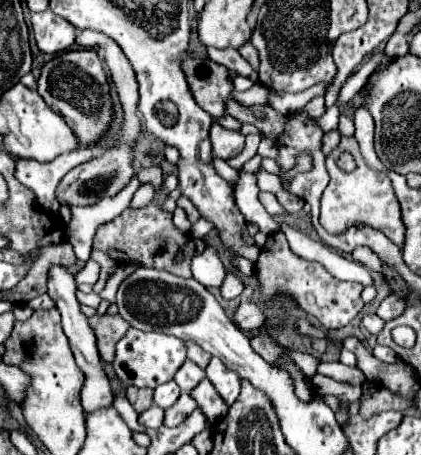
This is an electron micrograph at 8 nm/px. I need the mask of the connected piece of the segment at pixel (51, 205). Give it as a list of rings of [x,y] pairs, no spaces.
[[[78,148],[74,152],[56,156],[52,162],[36,162],[36,160],[16,160],[16,178],[34,190],[38,204],[48,210],[58,214],[60,204],[54,196],[58,180],[66,176],[68,170],[72,170],[78,162],[86,162],[94,156],[92,148]]]

